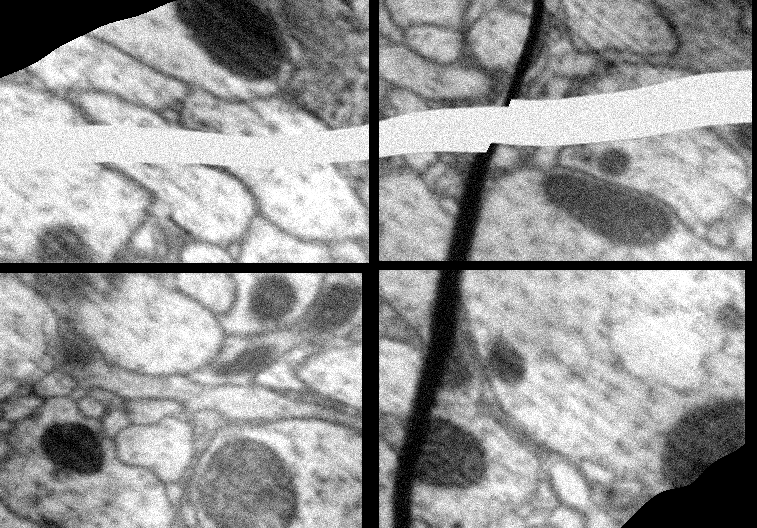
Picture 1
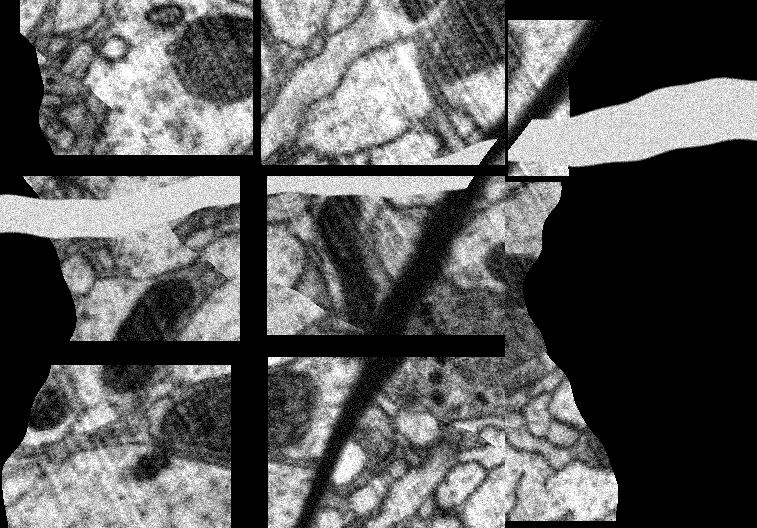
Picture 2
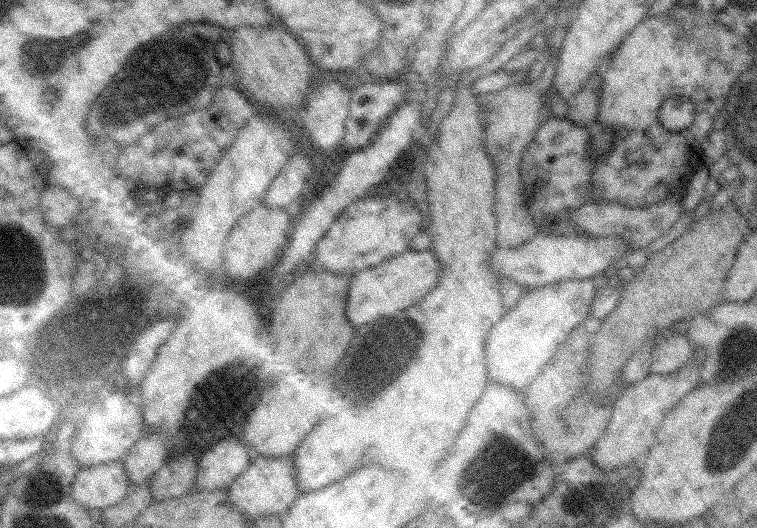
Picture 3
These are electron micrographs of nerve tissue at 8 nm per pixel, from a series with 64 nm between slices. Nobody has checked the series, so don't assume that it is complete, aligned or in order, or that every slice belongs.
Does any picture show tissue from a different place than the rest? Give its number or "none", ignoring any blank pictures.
3

